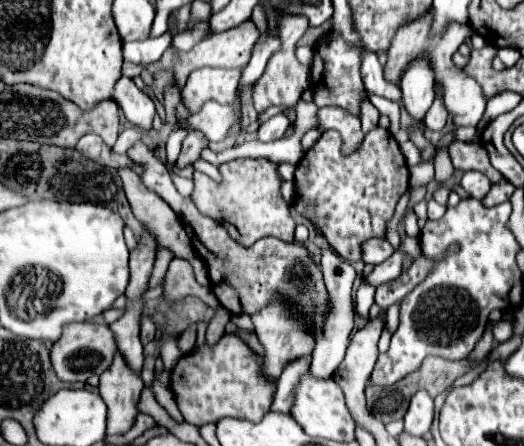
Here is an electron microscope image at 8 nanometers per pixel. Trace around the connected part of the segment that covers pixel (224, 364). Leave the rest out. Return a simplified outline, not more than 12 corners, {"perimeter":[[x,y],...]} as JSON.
{"perimeter":[[233,332],[171,370],[193,426],[259,422],[277,382]]}

